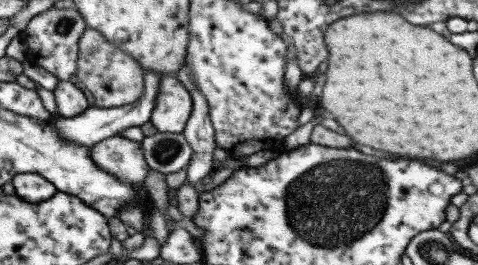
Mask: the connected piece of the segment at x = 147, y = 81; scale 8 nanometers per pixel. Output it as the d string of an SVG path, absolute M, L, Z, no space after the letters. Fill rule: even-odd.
M145 72L143 75L144 93L142 93L140 99L129 105L116 108L96 108L92 106L74 117L53 116L52 122L56 127L55 130L58 131L58 137L64 139L64 141L91 148L96 142L108 139L108 137L120 133L122 129L128 129L132 126L139 127L148 122L152 108L154 108L154 98L156 98L156 92L158 92L160 78L161 75L158 75L158 73Z

